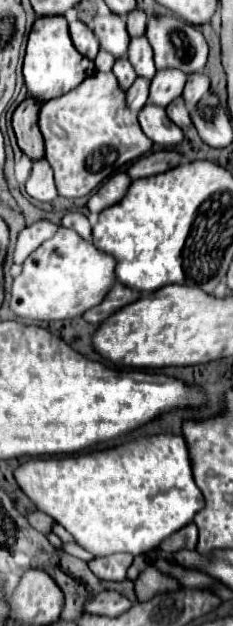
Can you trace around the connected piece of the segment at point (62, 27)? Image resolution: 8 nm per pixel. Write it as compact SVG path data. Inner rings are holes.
M37 17L35 19L31 35L29 35L29 43L27 43L25 63L23 63L23 77L25 77L25 85L31 97L39 101L61 97L63 93L75 89L75 85L79 85L85 77L91 77L93 73L95 73L93 61L83 57L71 41L65 17Z

